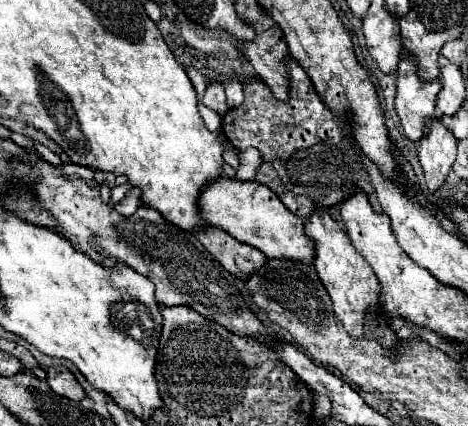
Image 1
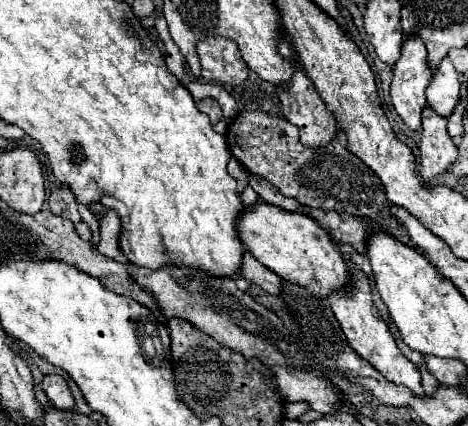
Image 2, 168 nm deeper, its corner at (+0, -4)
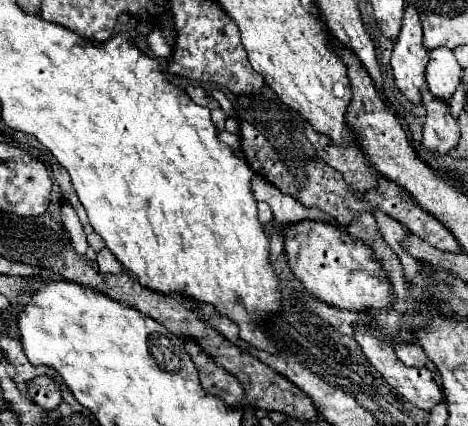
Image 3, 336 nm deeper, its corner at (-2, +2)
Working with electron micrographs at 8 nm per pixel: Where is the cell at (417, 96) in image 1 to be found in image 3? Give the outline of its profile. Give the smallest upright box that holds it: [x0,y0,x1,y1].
[391,6,429,104]

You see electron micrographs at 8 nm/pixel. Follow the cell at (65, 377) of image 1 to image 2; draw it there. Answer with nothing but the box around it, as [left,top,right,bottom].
[43,374,75,410]

